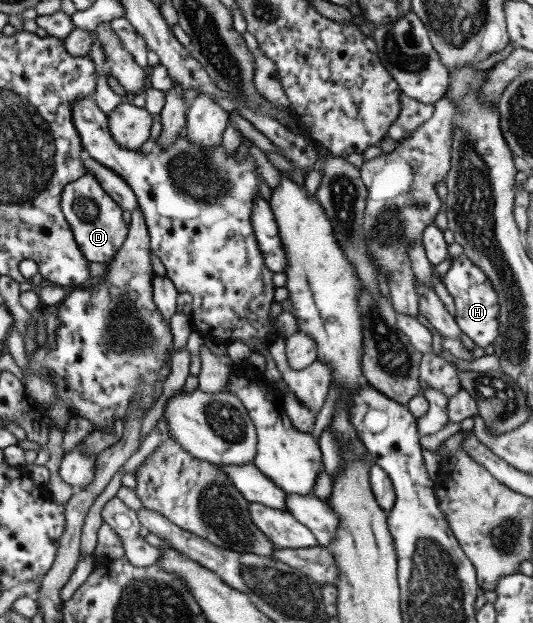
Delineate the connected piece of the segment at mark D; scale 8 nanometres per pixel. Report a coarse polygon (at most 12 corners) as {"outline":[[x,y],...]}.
{"outline":[[90,171],[63,186],[79,251],[105,263],[125,241],[120,207]]}

